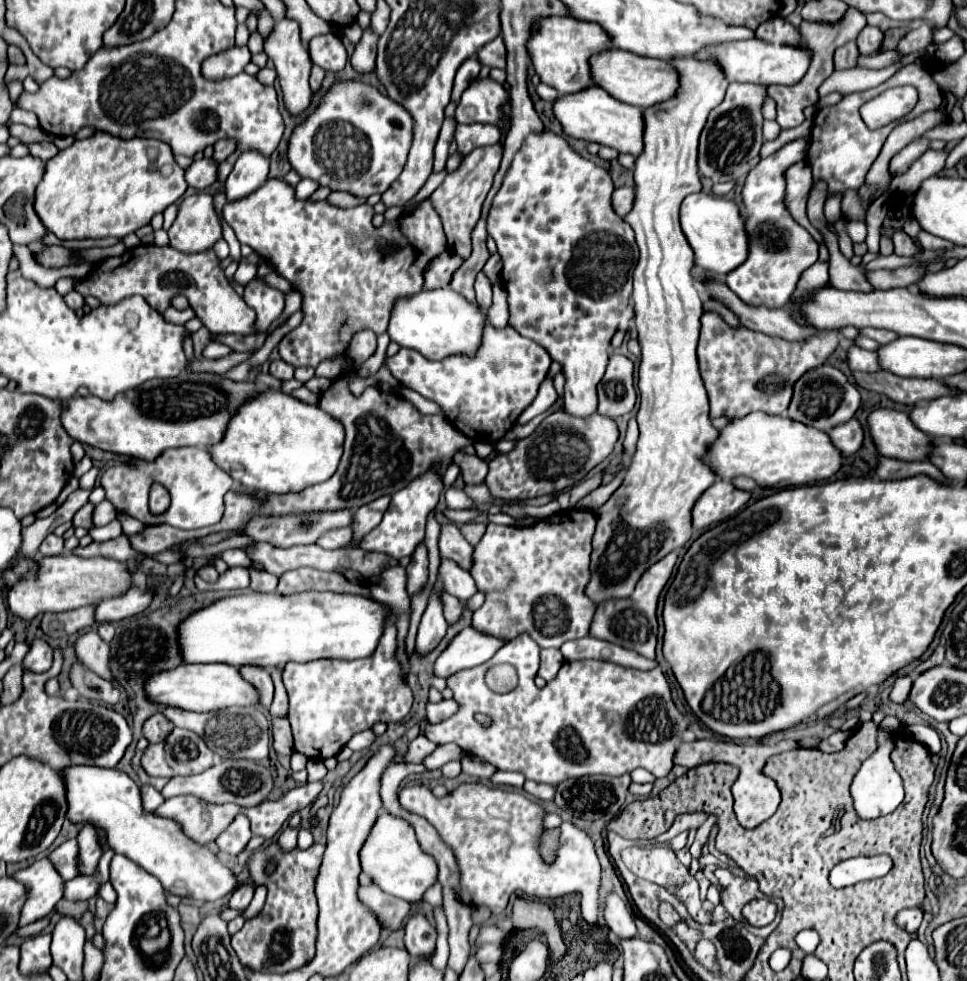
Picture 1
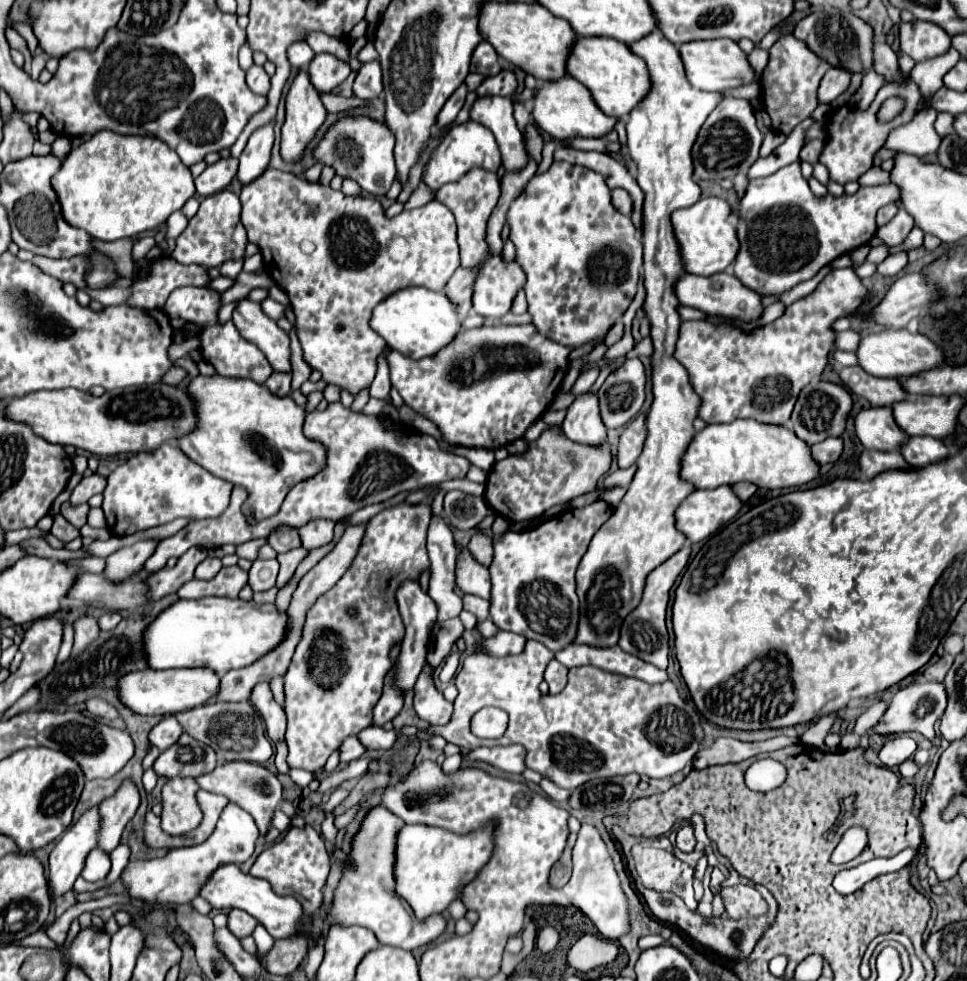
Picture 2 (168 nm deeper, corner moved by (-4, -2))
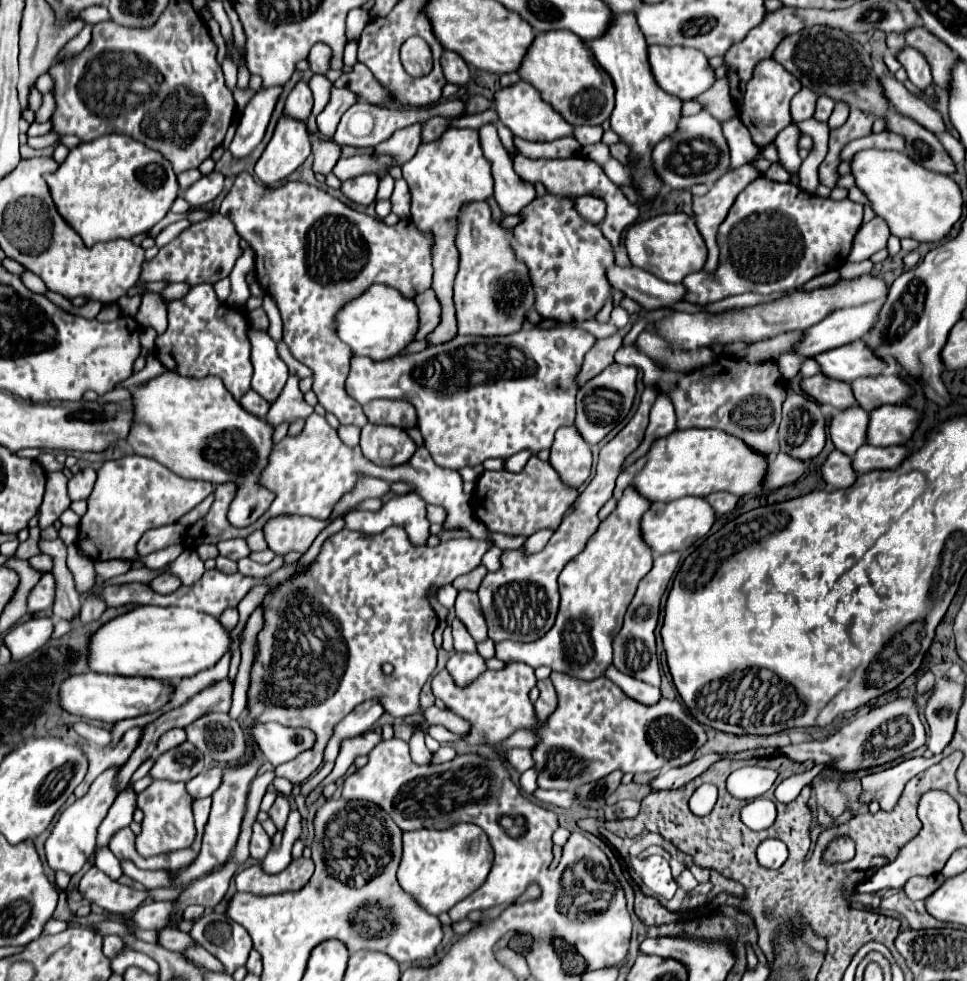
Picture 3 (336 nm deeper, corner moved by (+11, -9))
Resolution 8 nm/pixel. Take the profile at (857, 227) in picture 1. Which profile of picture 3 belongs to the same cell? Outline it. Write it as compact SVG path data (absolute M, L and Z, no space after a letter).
M760 175L736 197L728 217L720 225L720 263L708 289L705 271L684 278L682 285L688 289L688 301L707 305L748 291L768 295L800 287L816 275L840 269L860 225L860 203L822 199L792 183L778 183Z

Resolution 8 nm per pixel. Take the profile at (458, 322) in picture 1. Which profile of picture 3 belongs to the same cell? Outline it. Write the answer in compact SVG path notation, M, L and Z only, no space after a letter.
M372 285L364 295L350 301L336 317L338 337L348 343L354 355L366 355L376 361L386 361L402 353L416 337L416 329L420 327L420 317L416 311L416 303L398 289L390 285Z

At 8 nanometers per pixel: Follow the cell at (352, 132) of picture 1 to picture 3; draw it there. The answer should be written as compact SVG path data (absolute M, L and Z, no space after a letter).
M364 173L358 177L352 177L342 183L340 191L358 205L370 205L378 191L378 177L374 173Z

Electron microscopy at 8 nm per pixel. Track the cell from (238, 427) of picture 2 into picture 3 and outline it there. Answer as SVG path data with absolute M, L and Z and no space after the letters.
M166 371L150 379L148 383L136 387L132 391L132 397L136 403L136 421L126 441L132 445L134 453L150 457L186 479L210 481L214 485L220 485L224 481L236 481L236 487L238 487L236 497L228 509L230 525L248 527L266 513L268 505L274 501L274 493L264 489L264 485L260 485L260 473L264 471L264 465L268 463L268 457L274 447L274 441L272 441L274 427L266 425L264 419L244 411L244 407L240 407L240 403L232 397L232 393L224 389L224 383L218 377L190 379L190 377L180 377L178 373Z

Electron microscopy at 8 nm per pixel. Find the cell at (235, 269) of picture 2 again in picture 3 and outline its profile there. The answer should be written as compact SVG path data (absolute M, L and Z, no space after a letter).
M194 285L190 293L182 299L166 301L168 305L168 329L164 335L156 339L156 355L162 361L162 365L170 371L176 371L178 375L186 375L192 379L204 379L204 377L226 377L222 379L226 389L240 399L250 389L252 379L252 363L250 363L250 341L246 335L248 329L248 314L246 311L234 309L227 303L220 303L216 299L213 285Z

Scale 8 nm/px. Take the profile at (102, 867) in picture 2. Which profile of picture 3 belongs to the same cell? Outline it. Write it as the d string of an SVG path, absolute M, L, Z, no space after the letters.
M90 867L86 871L86 875L80 881L80 893L88 901L100 905L102 909L110 913L122 913L122 915L126 913L130 915L146 899L144 891L136 891L126 885L120 885L118 881L102 873L98 867Z

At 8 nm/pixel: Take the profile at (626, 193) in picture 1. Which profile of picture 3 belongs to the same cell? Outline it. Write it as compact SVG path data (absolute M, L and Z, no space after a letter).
M586 195L586 197L576 197L574 205L576 205L578 213L580 213L584 219L592 221L594 225L602 225L602 223L604 223L604 213L606 213L606 203L604 203L604 201Z

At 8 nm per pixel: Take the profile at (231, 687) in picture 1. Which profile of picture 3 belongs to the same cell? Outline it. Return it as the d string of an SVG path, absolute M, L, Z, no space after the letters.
M84 673L66 679L60 687L60 705L72 715L84 719L96 719L106 723L118 723L122 719L132 719L140 715L154 713L162 709L174 695L176 685L172 681L156 681L152 677L120 677L102 673Z

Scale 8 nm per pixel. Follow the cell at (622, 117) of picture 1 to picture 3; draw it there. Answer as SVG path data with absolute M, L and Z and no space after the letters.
M518 81L516 85L498 91L496 97L494 97L494 105L496 105L498 119L520 139L526 139L526 141L554 141L554 139L568 137L568 135L574 133L574 127L564 123L560 113L556 113L556 109L552 109L552 105L548 105L540 97L540 93L536 93L536 89L532 89L532 85L528 85L526 81Z

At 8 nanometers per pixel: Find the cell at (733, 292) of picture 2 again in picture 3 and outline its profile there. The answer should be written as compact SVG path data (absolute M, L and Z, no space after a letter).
M618 267L608 269L608 281L612 289L620 289L626 297L638 301L644 309L662 309L686 299L684 285L672 285L652 277L640 267Z

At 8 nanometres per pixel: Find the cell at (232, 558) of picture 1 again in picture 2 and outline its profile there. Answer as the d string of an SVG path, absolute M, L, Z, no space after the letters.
M257 538L257 540L247 540L247 542L243 542L243 544L239 544L239 546L237 546L235 554L237 554L239 558L255 560L255 558L257 558L259 548L261 548L265 542L267 542L267 540L263 540L263 538Z

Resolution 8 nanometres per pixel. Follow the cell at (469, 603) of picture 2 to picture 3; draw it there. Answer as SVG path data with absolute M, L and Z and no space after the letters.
M458 617L452 619L452 635L454 635L454 649L456 651L466 651L466 653L476 651L476 641L472 641L470 633L462 627L462 623L458 623Z

